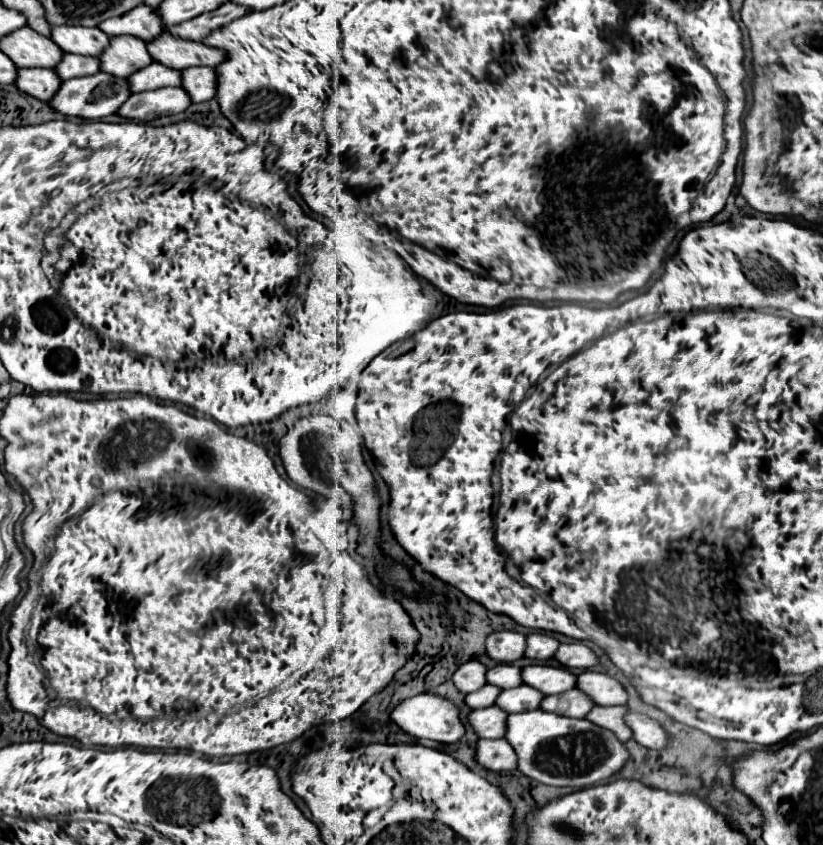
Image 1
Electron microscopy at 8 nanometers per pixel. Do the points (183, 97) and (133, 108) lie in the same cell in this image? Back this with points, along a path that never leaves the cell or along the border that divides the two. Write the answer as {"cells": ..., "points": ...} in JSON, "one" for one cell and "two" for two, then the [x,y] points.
{"cells":"one","points":[[156,99]]}

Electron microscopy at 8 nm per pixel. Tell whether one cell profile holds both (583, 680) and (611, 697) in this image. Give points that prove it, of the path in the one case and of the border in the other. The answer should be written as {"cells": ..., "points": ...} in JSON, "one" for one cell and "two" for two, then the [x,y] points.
{"cells":"one","points":[[601,682]]}

